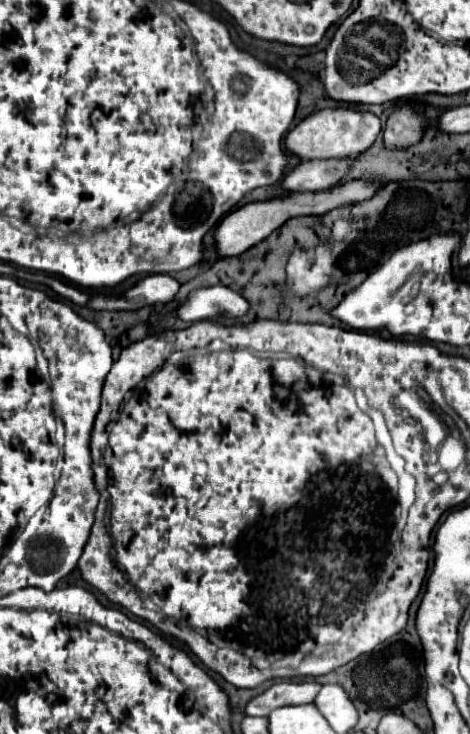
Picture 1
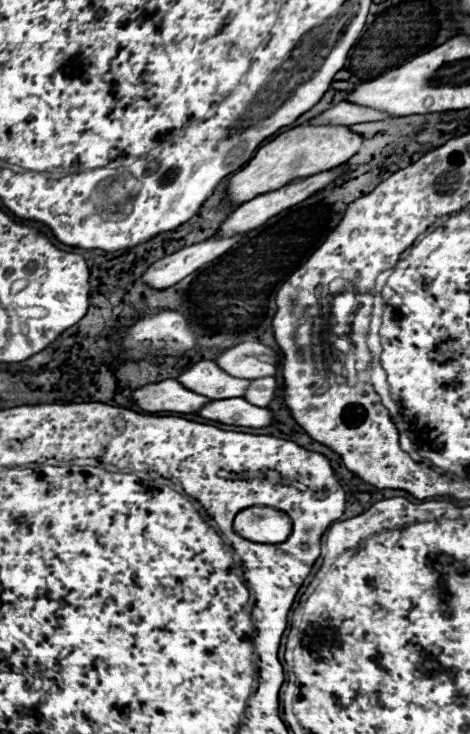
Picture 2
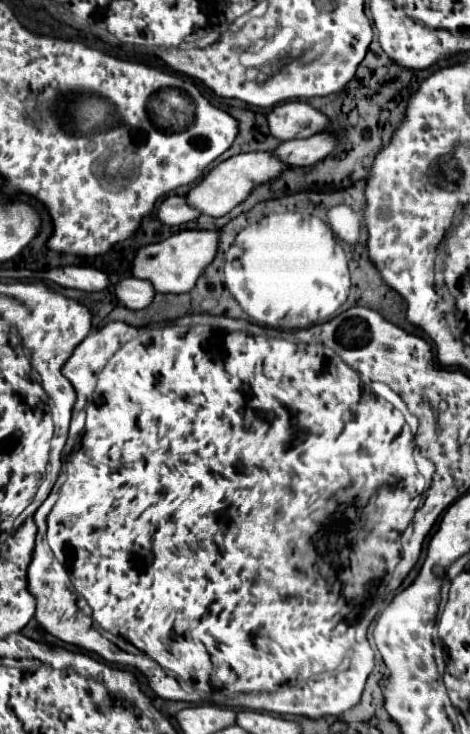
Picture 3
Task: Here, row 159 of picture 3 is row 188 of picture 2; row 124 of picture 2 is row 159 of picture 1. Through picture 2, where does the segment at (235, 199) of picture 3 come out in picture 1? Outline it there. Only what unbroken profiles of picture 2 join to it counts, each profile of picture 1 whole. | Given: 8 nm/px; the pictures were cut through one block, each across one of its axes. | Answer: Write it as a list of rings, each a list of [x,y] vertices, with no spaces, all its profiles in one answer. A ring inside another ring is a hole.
[[[328,108],[304,118],[298,126],[294,126],[286,138],[284,148],[288,154],[298,156],[300,160],[330,160],[356,156],[368,150],[380,134],[380,120],[372,112],[348,110],[348,108]]]

